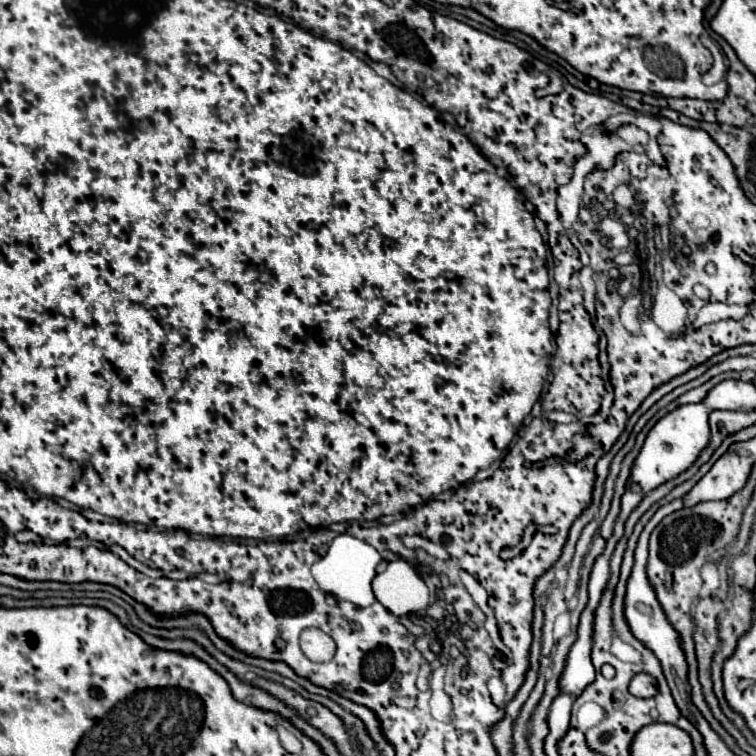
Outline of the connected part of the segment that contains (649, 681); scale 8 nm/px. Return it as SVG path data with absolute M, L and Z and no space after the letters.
M646 672L636 674L630 682L630 692L638 698L652 698L654 694L658 694L656 678L650 678L650 674L646 674Z

